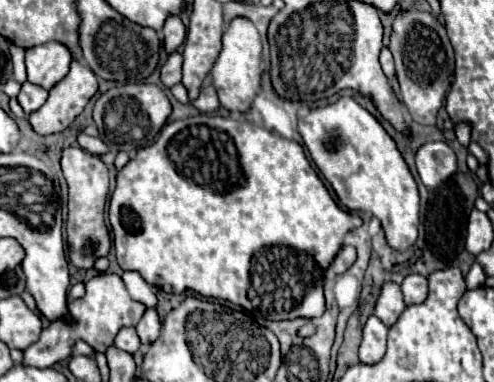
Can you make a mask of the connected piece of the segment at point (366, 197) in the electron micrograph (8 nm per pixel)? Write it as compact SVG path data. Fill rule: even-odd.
M341 96L337 102L313 108L307 116L299 118L299 134L303 136L313 162L349 210L371 212L377 216L391 248L407 250L415 244L419 224L417 184L393 138L373 114L353 98Z

